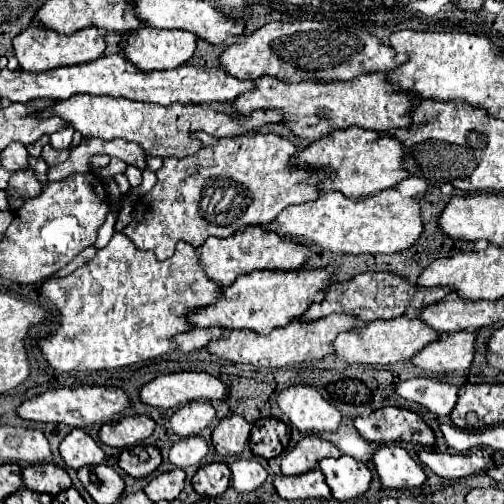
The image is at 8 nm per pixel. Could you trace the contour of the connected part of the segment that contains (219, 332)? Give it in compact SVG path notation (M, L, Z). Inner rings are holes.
M193 328L187 334L177 334L175 342L179 344L179 350L191 352L191 350L207 348L209 342L213 342L215 338L221 338L223 334L227 334L225 328Z

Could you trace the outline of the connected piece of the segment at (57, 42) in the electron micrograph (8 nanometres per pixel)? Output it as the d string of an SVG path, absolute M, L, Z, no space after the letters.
M31 24L13 38L13 50L15 50L15 56L19 60L21 70L25 70L25 72L47 72L47 70L53 70L59 66L85 64L85 62L91 62L91 60L103 56L105 40L103 40L103 32L99 28L83 28L75 34L65 36L65 34L53 32L49 28Z

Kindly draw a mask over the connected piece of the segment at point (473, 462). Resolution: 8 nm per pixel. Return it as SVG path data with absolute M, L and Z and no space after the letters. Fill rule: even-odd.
M421 450L419 460L427 468L431 468L437 476L457 480L457 478L465 478L465 476L471 476L473 472L483 470L487 466L489 458L485 458L483 450L465 452L465 454L447 454L447 452Z

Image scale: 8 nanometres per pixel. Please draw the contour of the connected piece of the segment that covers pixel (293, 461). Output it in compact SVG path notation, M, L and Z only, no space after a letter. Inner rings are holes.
M305 436L301 442L297 442L293 450L289 450L281 458L281 472L287 476L305 474L309 470L315 470L323 458L335 458L335 456L339 456L335 444L319 436Z

